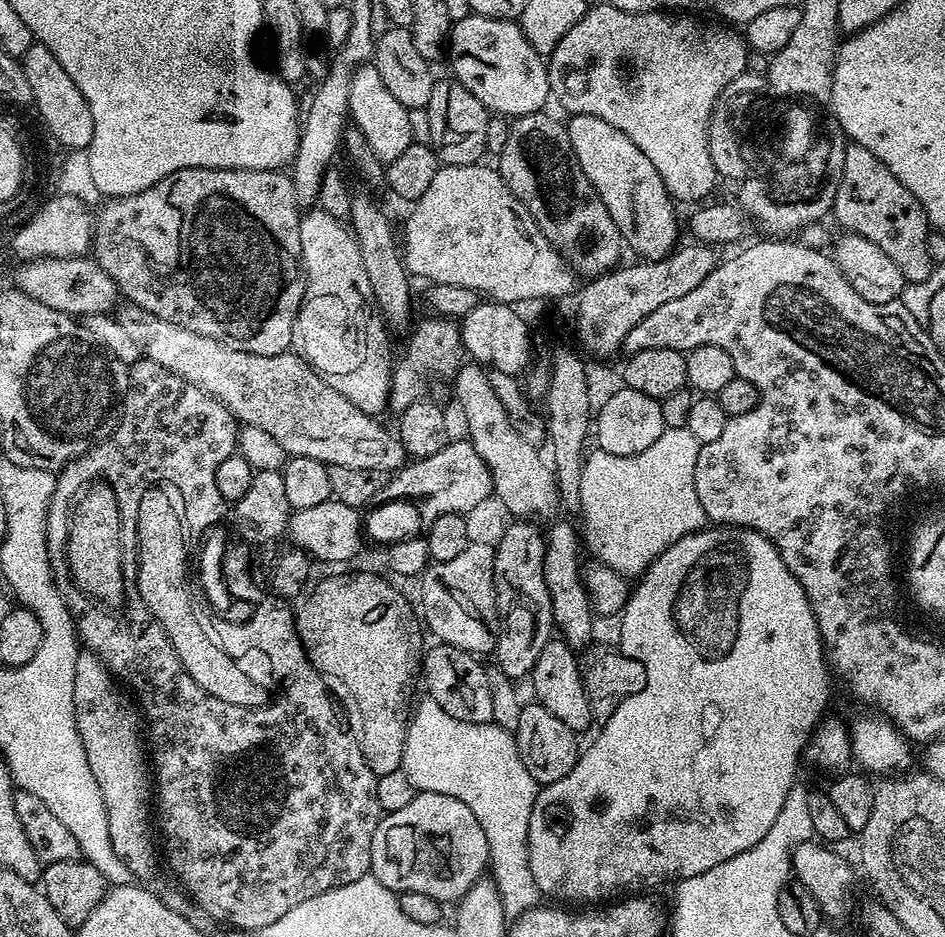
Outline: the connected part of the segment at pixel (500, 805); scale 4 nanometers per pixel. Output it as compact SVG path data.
M424 698L417 708L415 705L408 722L402 770L417 792L450 794L470 806L486 834L491 879L500 876L500 844L528 844L530 810L538 785L522 762L513 733L493 723L462 722L446 714L438 702Z

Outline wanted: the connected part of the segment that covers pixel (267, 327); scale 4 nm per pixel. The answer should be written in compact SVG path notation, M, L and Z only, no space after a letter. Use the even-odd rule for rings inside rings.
M183 168L142 190L138 194L118 196L107 201L108 204L94 216L91 255L110 274L122 293L125 301L139 306L155 316L166 318L166 322L174 322L186 330L194 330L206 338L214 338L234 350L253 352L269 356L282 354L292 348L294 322L298 310L304 301L306 277L302 262L302 238L300 237L301 205L296 203L296 191L292 185L292 177L287 171L277 170L242 170L241 168Z

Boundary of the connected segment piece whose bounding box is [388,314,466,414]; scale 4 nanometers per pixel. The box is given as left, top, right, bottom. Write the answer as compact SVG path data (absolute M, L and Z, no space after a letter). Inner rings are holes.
M428 314L408 340L404 353L395 357L392 365L392 381L388 395L388 408L399 414L410 406L410 402L425 399L429 376L455 377L466 353L460 337L460 326L455 319L447 316Z

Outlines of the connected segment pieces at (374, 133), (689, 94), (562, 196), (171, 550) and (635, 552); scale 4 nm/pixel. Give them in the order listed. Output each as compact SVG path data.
M375 63L362 64L353 72L348 114L351 123L365 136L370 150L379 161L387 162L398 158L398 154L402 154L406 146L413 144L408 111L402 106L402 102L398 102L398 98L394 98L394 94L390 94L390 90L386 90L382 74L378 74Z
M596 2L577 24L566 30L562 42L554 46L546 60L551 95L565 108L565 113L590 114L602 118L602 122L610 122L614 130L622 130L622 134L650 158L669 196L676 202L707 201L707 196L718 185L714 162L710 162L708 123L712 120L712 111L721 103L726 86L745 72L750 51L735 27L720 22L703 24L696 19L700 18L692 14L669 14L664 10L627 12Z
M541 110L538 112L531 112L525 116L515 117L508 125L508 137L506 138L506 146L498 154L498 171L500 176L506 182L506 186L509 190L515 194L520 201L526 206L526 210L530 210L530 214L534 218L534 222L538 222L538 230L542 230L542 234L546 234L546 238L554 246L554 250L560 252L560 257L572 267L572 271L579 274L584 278L595 278L597 276L603 276L605 272L612 271L621 263L620 260L620 247L625 247L626 241L623 236L620 235L618 226L614 222L614 218L610 218L610 210L606 210L606 206L602 202L602 198L594 190L594 186L590 182L590 178L586 178L586 174L582 174L582 166L578 162L578 158L574 154L574 150L570 146L570 138L568 137L567 127L563 123L560 124L552 116L547 116L547 111Z
M148 492L147 496L144 496L144 504L141 504L140 569L134 572L134 579L136 579L136 592L140 595L141 602L148 607L149 614L153 616L149 617L166 634L186 674L190 674L190 678L194 678L194 682L198 682L198 686L202 686L206 694L214 698L222 698L222 702L230 702L230 706L242 706L253 710L263 709L269 703L270 697L267 690L258 681L251 680L244 673L242 666L244 664L239 659L228 653L224 646L216 645L212 641L211 634L204 629L207 627L198 618L192 617L192 608L188 608L186 596L180 596L180 592L176 592L176 580L190 580L190 573L184 568L184 548L180 548L180 524L176 524L176 512L172 512L172 504L168 504L168 500L160 496L160 492Z
M665 428L662 438L657 438L647 450L642 450L642 454L623 456L592 450L584 456L580 483L580 516L584 520L582 540L599 563L610 566L610 570L625 578L638 578L662 550L678 542L678 538L705 527L702 502L698 502L698 490L694 490L694 466L698 462L700 445L688 428Z

